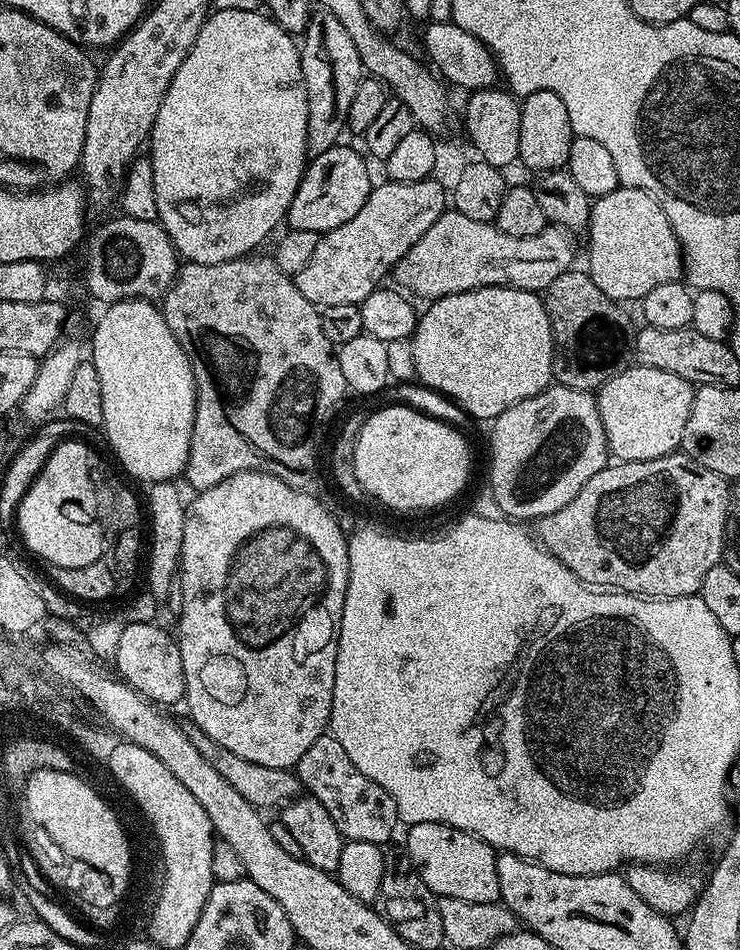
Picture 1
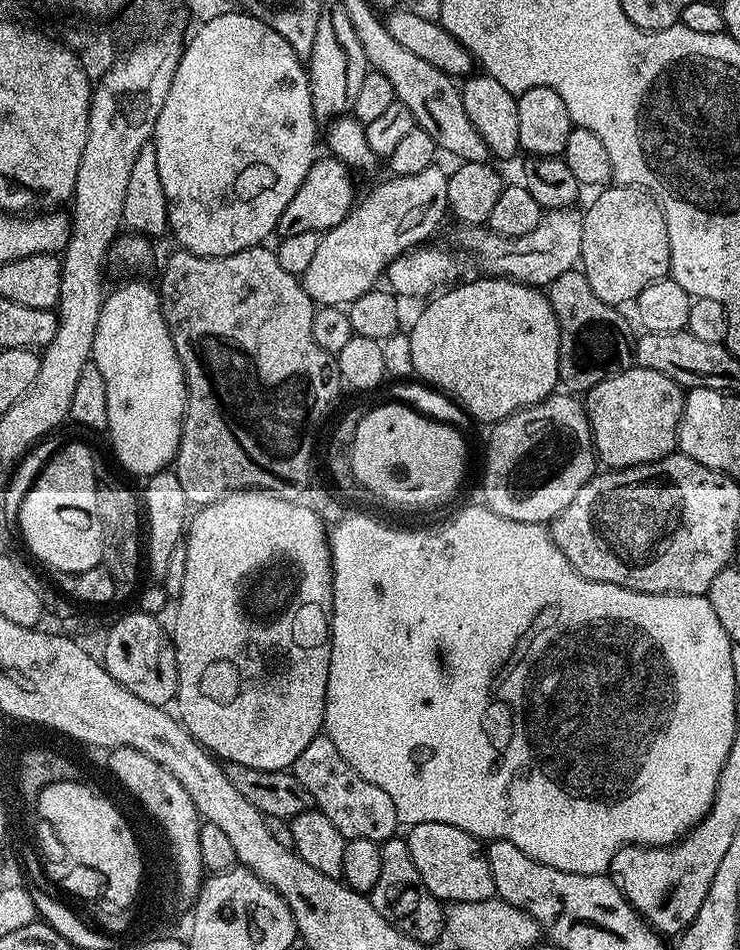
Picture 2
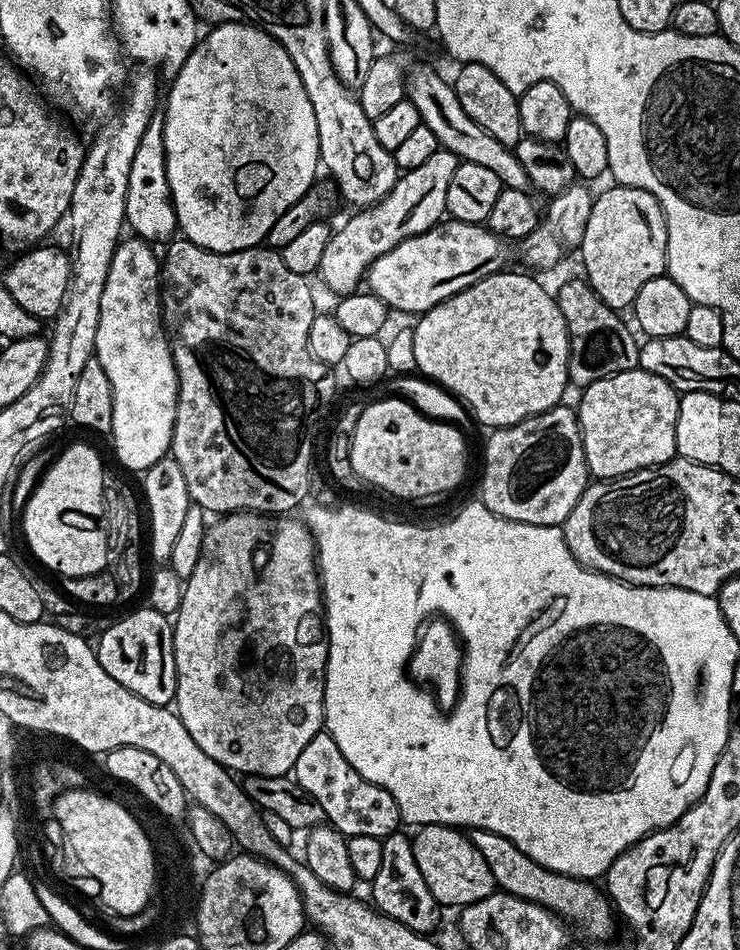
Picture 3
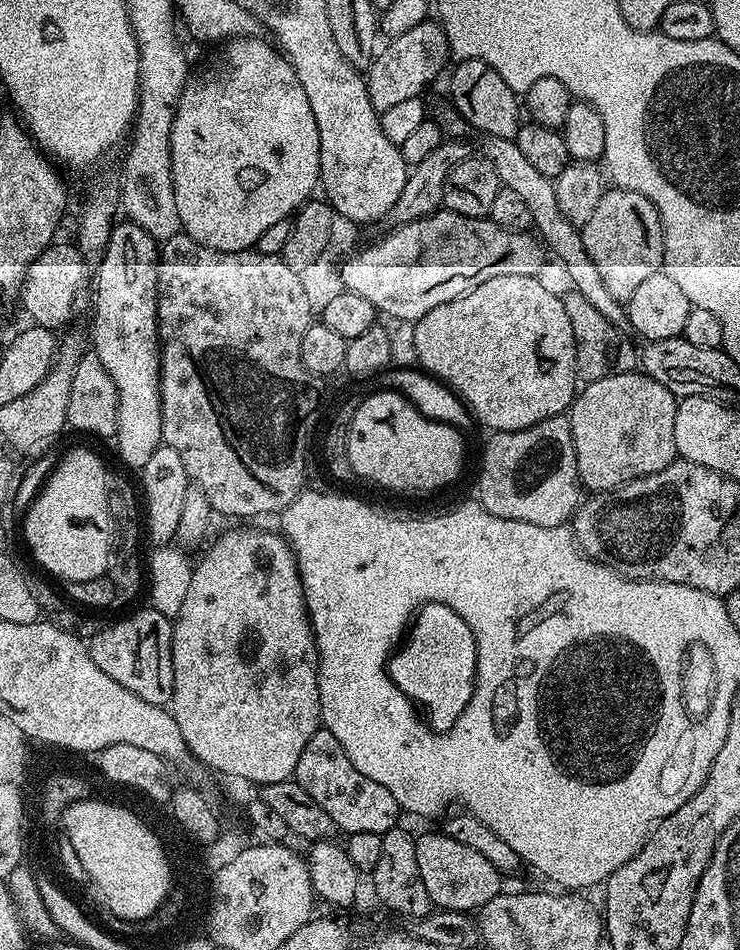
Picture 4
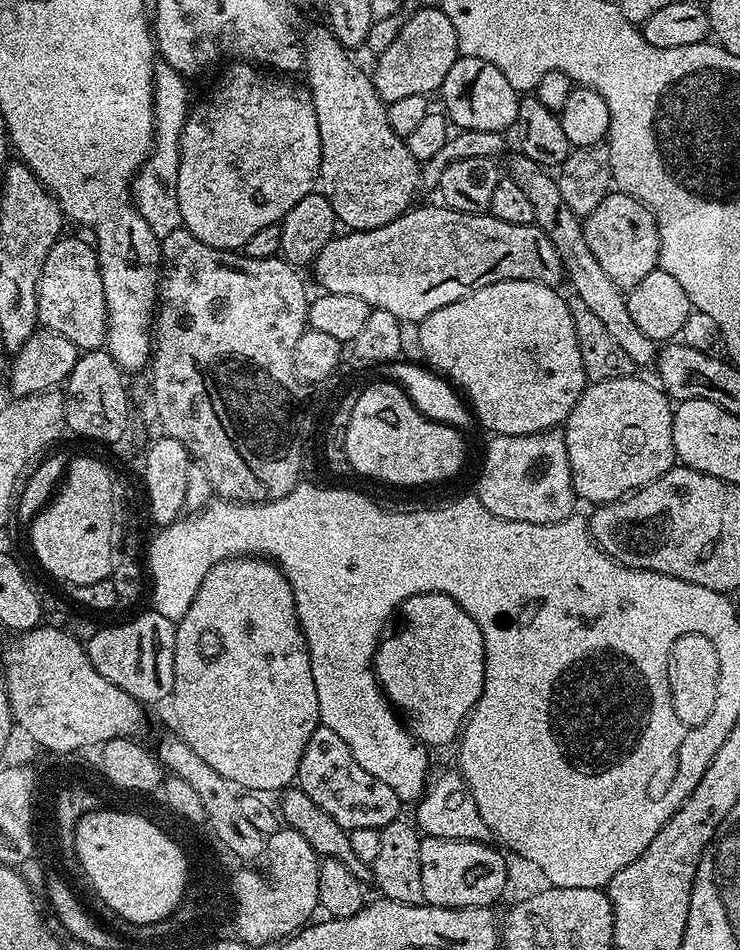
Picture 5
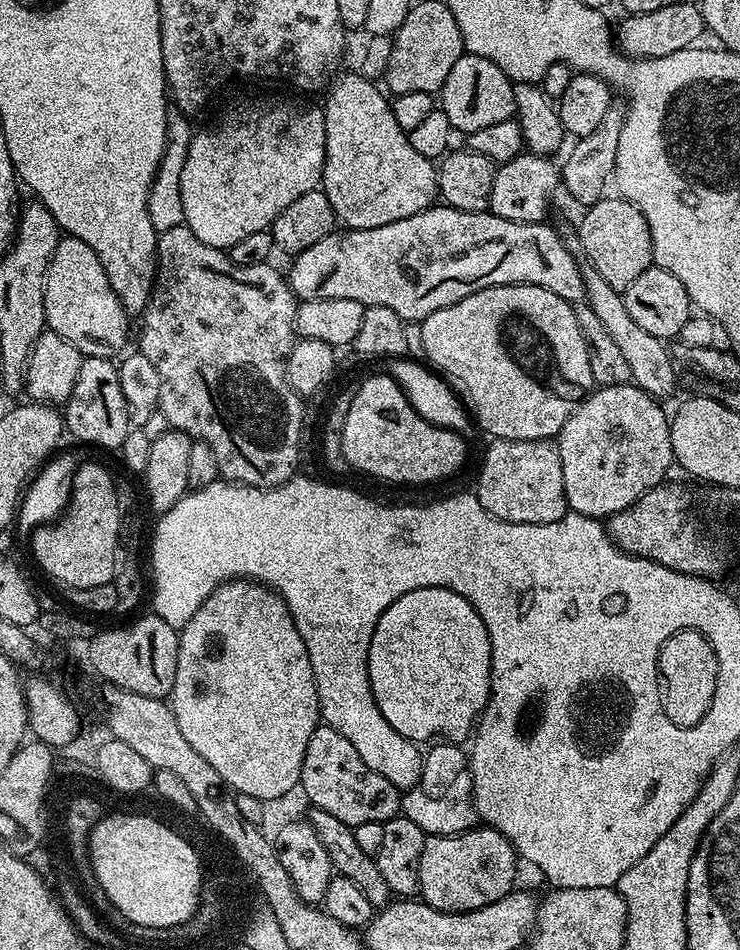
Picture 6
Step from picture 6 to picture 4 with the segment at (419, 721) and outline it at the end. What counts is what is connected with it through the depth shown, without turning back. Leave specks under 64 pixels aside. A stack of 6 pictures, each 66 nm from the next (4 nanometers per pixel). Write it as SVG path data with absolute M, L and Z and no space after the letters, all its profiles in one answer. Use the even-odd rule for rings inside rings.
M432 601L420 606L411 628L406 644L389 657L389 676L408 699L426 713L427 723L433 731L448 732L476 689L474 634L452 607Z

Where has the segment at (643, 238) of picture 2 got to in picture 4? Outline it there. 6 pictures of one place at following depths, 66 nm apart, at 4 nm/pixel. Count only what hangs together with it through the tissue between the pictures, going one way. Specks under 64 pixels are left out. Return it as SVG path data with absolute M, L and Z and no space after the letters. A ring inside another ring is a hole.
M609 187L602 198L598 198L598 207L594 209L594 214L590 214L590 222L582 225L582 235L586 254L590 254L590 262L598 266L602 283L610 290L610 294L614 294L614 298L622 302L629 300L640 283L646 282L646 278L661 271L664 262L664 227L654 202L642 194L634 194L625 188Z

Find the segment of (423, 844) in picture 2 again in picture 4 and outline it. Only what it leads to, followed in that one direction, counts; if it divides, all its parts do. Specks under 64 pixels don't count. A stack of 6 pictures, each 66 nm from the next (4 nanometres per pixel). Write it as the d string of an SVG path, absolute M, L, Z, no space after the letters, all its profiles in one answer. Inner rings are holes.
M443 831L428 832L425 836L417 835L416 853L418 854L418 871L422 874L426 894L430 894L432 903L437 909L478 910L486 902L490 902L490 898L498 895L498 887L496 888L498 870L494 866L490 866L489 860L482 858L482 854L478 854L478 850L474 850L470 846L462 846L462 842L444 835Z

